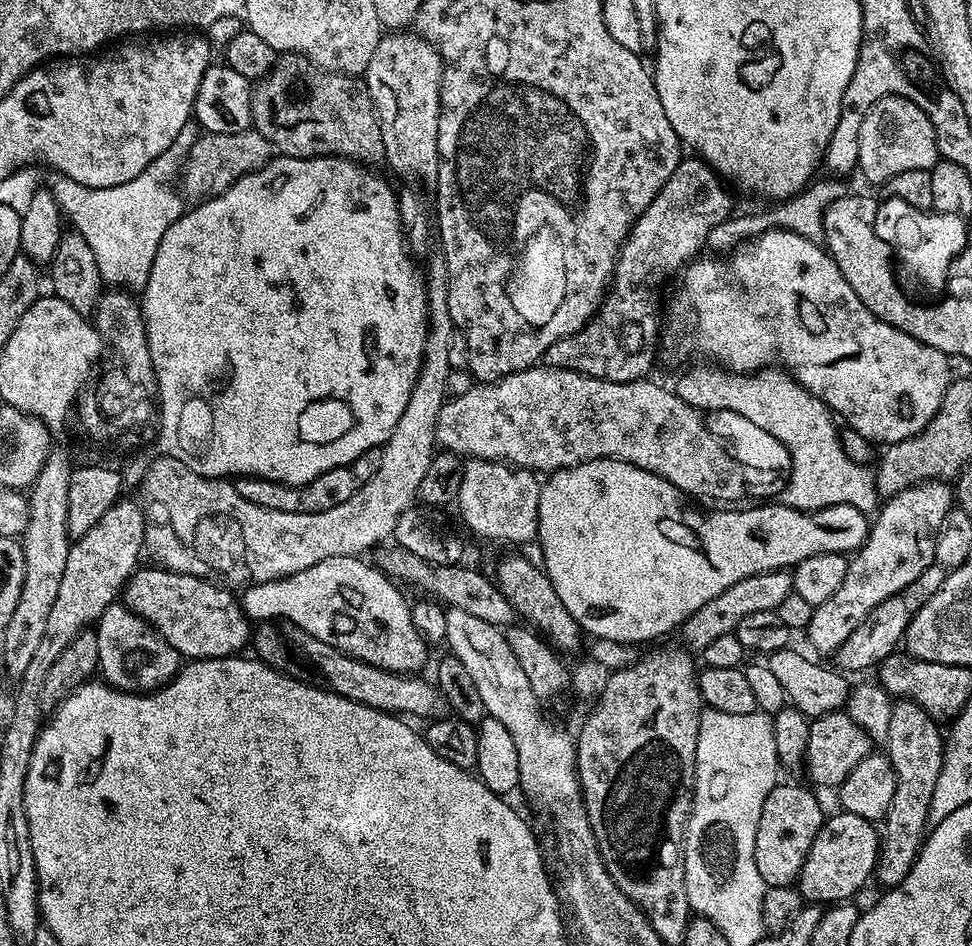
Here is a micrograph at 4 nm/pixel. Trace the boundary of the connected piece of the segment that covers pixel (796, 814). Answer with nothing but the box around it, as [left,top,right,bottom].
[754,782,826,887]

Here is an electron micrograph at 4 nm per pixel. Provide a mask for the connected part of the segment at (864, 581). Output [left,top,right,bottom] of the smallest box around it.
[806,480,954,653]

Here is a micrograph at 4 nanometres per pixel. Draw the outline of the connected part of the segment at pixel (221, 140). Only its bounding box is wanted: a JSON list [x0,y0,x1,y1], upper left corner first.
[178,130,274,202]

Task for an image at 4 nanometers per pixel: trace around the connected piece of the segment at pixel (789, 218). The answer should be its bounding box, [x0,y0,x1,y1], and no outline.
[707,179,846,254]

